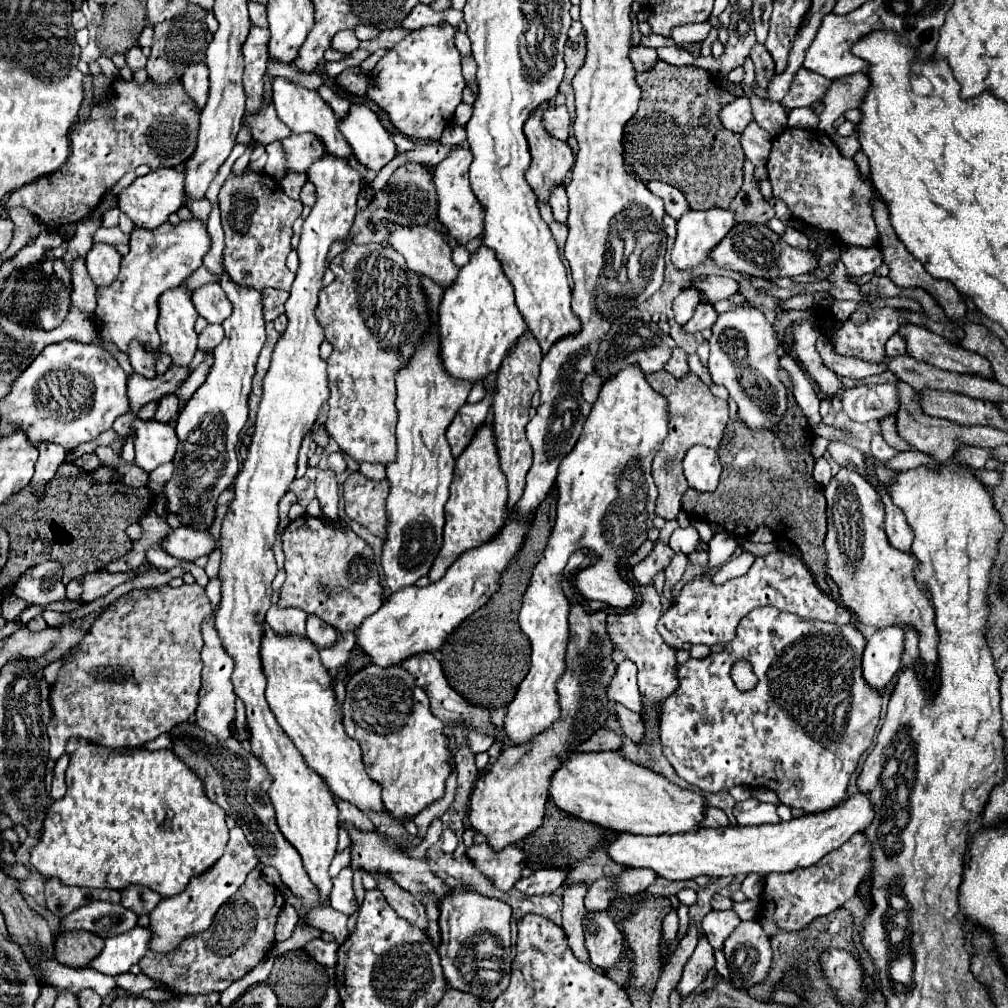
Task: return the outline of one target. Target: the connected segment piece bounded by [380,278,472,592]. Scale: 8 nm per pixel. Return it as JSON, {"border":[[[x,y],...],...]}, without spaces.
{"border":[[[420,278],[428,294],[428,306],[432,308],[434,328],[424,338],[422,348],[412,356],[408,366],[400,368],[396,376],[398,398],[398,458],[386,466],[386,480],[390,492],[386,498],[386,540],[382,546],[382,570],[390,592],[402,586],[412,586],[418,578],[426,576],[440,546],[444,528],[444,504],[448,500],[448,488],[454,474],[454,458],[450,454],[450,444],[446,442],[446,430],[454,420],[458,408],[466,402],[470,388],[468,382],[456,382],[448,378],[442,370],[438,352],[438,318],[436,308],[442,298],[440,286]]]}

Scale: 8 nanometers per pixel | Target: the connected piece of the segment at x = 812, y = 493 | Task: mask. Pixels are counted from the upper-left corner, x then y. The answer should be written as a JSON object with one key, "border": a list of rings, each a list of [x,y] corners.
{"border":[[[788,396],[788,408],[784,412],[784,418],[772,428],[748,428],[740,416],[730,418],[726,424],[726,444],[724,440],[720,442],[720,446],[716,448],[720,464],[722,464],[722,476],[720,476],[720,484],[712,494],[704,494],[704,492],[694,492],[694,490],[686,490],[682,496],[682,510],[688,516],[694,518],[704,518],[708,522],[714,522],[718,526],[722,526],[730,536],[750,536],[758,526],[766,524],[770,526],[778,536],[786,536],[790,538],[802,552],[802,558],[808,566],[808,570],[812,572],[814,580],[818,582],[818,586],[828,594],[828,582],[826,582],[826,550],[824,550],[824,536],[826,536],[826,498],[822,488],[814,482],[812,478],[812,466],[814,466],[814,458],[810,454],[810,444],[812,444],[812,436],[810,436],[810,426],[808,420],[802,412],[802,408],[796,404],[794,396]]]}

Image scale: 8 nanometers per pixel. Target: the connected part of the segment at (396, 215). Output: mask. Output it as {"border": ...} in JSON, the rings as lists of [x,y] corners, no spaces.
{"border":[[[408,162],[408,166],[400,166],[400,168],[388,178],[386,186],[378,192],[378,200],[372,204],[372,208],[368,210],[368,214],[372,216],[374,222],[380,224],[380,228],[382,228],[382,222],[394,222],[396,226],[426,226],[426,224],[430,224],[430,222],[436,218],[436,210],[438,210],[438,202],[436,202],[436,190],[434,190],[434,180],[432,180],[432,170],[430,170],[430,166],[426,166],[426,164],[416,164],[416,162]]]}

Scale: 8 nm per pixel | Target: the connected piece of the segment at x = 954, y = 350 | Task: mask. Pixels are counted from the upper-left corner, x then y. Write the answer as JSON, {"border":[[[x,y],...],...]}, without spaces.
{"border":[[[906,324],[898,330],[908,338],[908,356],[924,360],[936,368],[958,372],[958,374],[978,374],[984,378],[994,378],[992,368],[986,358],[968,354],[962,346],[950,344],[944,336],[938,336],[926,328]]]}

